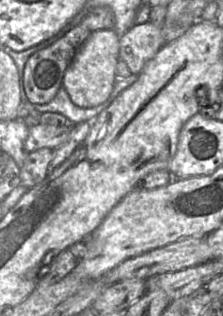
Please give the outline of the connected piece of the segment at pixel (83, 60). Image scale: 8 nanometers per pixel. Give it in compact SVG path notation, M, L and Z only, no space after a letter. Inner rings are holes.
M102 29L90 34L78 49L63 78L63 87L75 105L82 108L96 107L109 98L117 80L119 43L120 37L113 29Z

